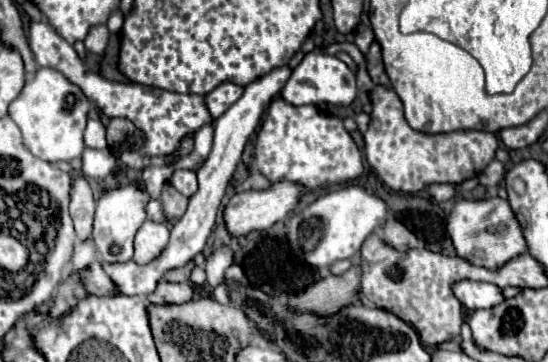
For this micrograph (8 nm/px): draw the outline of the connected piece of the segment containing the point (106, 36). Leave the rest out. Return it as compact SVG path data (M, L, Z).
M96 26L88 32L86 40L84 40L84 46L88 52L92 54L98 54L98 56L104 56L106 52L106 46L108 46L108 40L110 40L110 32L106 26Z

